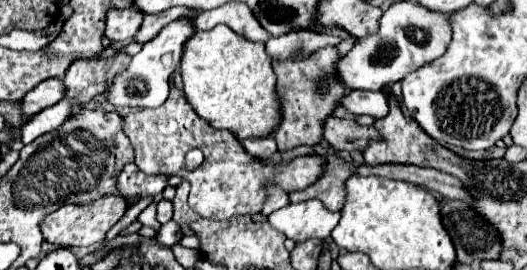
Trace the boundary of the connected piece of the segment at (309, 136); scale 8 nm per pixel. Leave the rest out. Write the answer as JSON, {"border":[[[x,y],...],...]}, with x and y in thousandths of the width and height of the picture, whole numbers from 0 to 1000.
{"border":[[[615,174],[584,211],[550,211],[539,226],[520,226],[520,263],[528,278],[528,344],[535,367],[535,463],[524,478],[528,559],[550,559],[565,537],[603,537],[611,522],[619,441],[649,396],[649,367],[664,330],[641,293],[638,233],[645,226],[638,174]]]}

